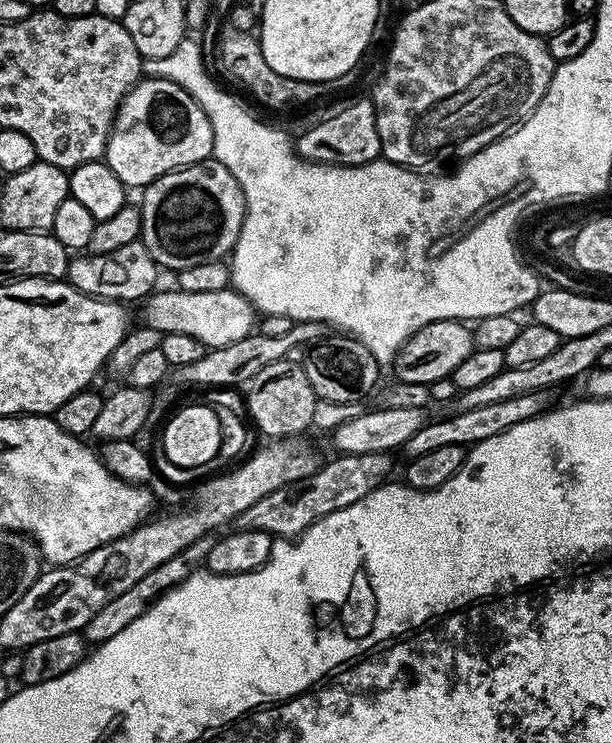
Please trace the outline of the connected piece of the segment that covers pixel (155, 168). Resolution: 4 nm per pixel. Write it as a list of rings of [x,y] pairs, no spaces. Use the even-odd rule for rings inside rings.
[[[151,79],[137,80],[126,93],[108,136],[106,163],[129,189],[143,189],[175,168],[201,164],[212,156],[212,127],[196,99],[174,82]]]

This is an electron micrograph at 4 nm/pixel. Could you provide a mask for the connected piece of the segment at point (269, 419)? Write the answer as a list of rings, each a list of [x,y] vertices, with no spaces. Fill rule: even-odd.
[[[282,359],[271,366],[258,370],[254,378],[243,384],[244,404],[256,423],[256,428],[264,436],[272,436],[273,441],[280,442],[285,438],[296,438],[299,432],[304,432],[312,424],[316,416],[318,397],[314,386],[310,386],[310,378],[306,378],[303,364],[295,364]]]

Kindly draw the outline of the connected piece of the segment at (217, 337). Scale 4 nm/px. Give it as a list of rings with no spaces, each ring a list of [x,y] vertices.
[[[169,286],[165,292],[153,291],[143,301],[140,316],[143,327],[158,330],[164,336],[170,334],[190,334],[190,338],[198,338],[205,349],[230,346],[230,342],[238,342],[241,338],[251,336],[258,324],[258,313],[252,303],[235,288],[229,286],[222,290],[198,290],[194,294],[190,290],[182,290]]]

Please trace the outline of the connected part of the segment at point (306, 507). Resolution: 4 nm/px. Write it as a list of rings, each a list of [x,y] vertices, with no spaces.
[[[393,453],[336,454],[333,457],[333,460],[328,460],[325,464],[323,461],[314,474],[298,482],[290,482],[274,490],[274,494],[266,494],[266,498],[258,498],[258,502],[254,502],[250,510],[242,510],[242,514],[236,516],[235,527],[242,530],[262,530],[274,538],[292,540],[301,536],[314,522],[326,518],[326,514],[334,514],[334,510],[354,506],[354,502],[366,498],[374,489],[383,488],[389,483]]]

